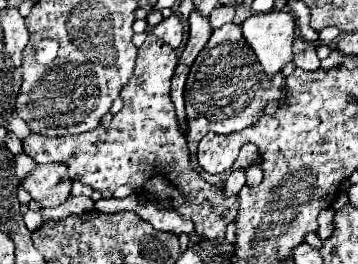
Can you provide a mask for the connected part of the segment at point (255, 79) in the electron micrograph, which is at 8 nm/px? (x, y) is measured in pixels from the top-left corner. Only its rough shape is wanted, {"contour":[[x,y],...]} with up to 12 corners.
{"contour":[[237,24],[213,30],[185,82],[187,142],[239,132],[287,94]]}

